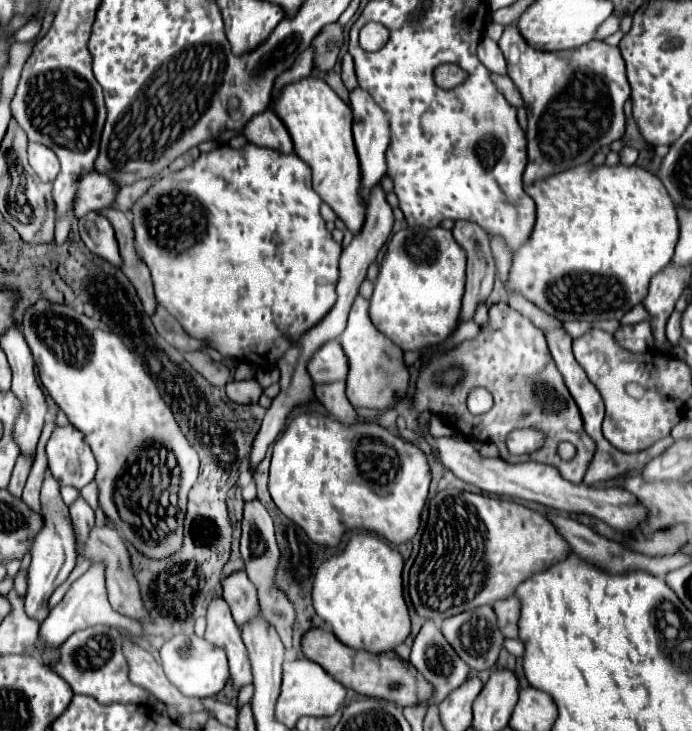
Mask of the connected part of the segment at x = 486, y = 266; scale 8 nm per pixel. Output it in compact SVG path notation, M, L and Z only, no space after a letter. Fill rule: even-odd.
M456 221L454 239L466 251L468 269L466 269L466 293L462 299L460 325L474 319L474 313L480 303L486 303L496 279L496 263L490 251L488 233L470 221Z

